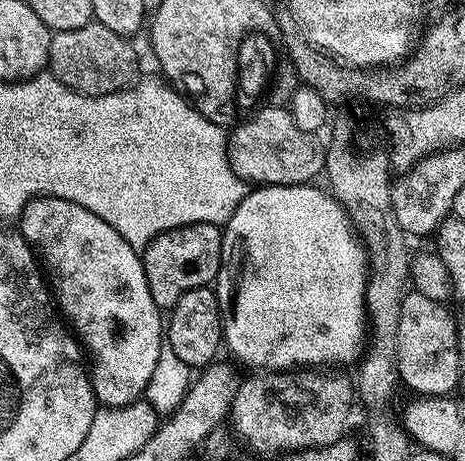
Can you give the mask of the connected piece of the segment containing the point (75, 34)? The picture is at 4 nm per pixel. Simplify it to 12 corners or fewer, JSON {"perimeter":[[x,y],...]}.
{"perimeter":[[95,20],[58,30],[47,69],[89,98],[141,73],[125,35]]}

